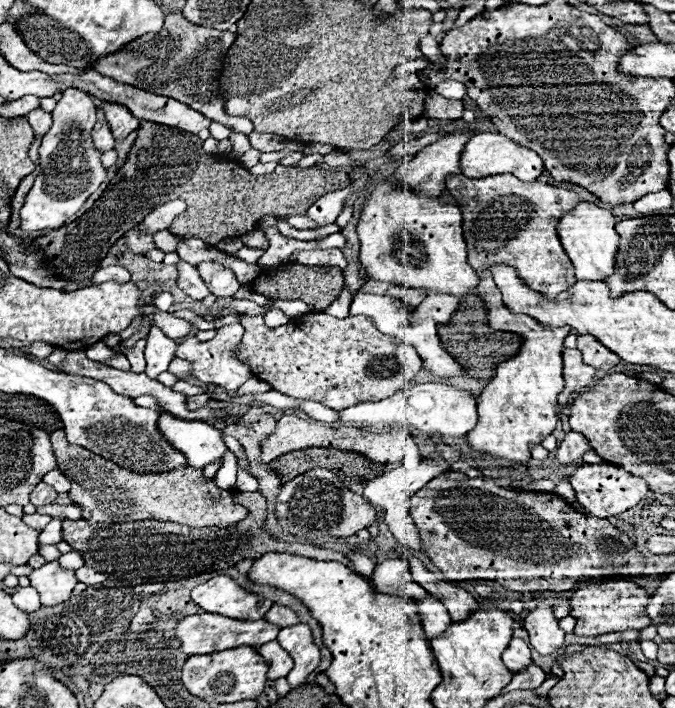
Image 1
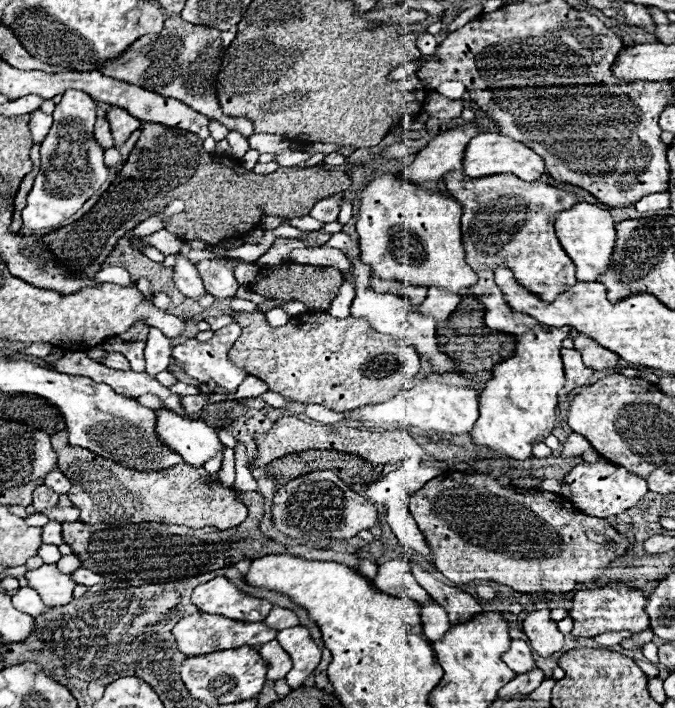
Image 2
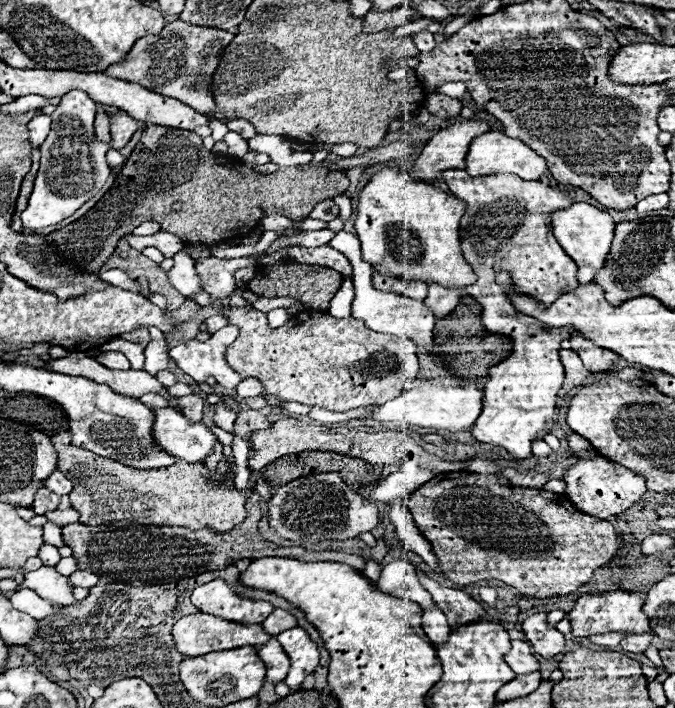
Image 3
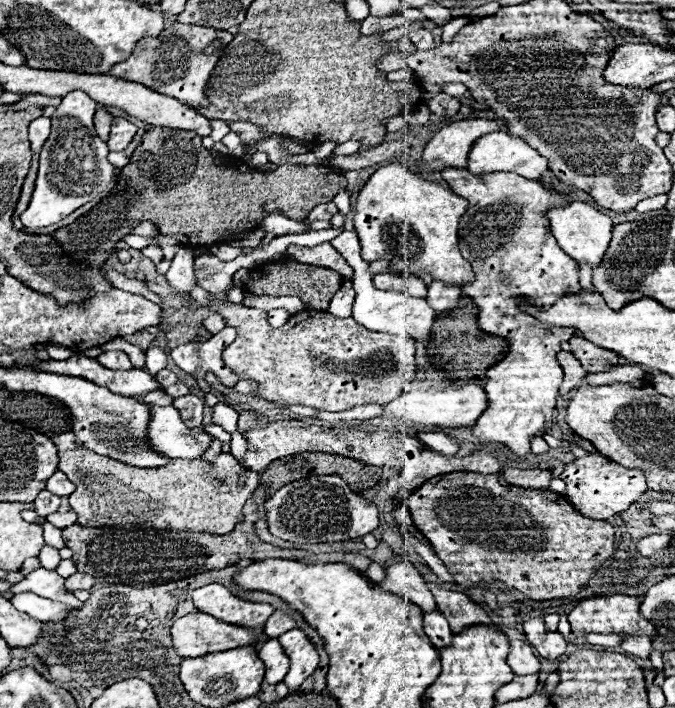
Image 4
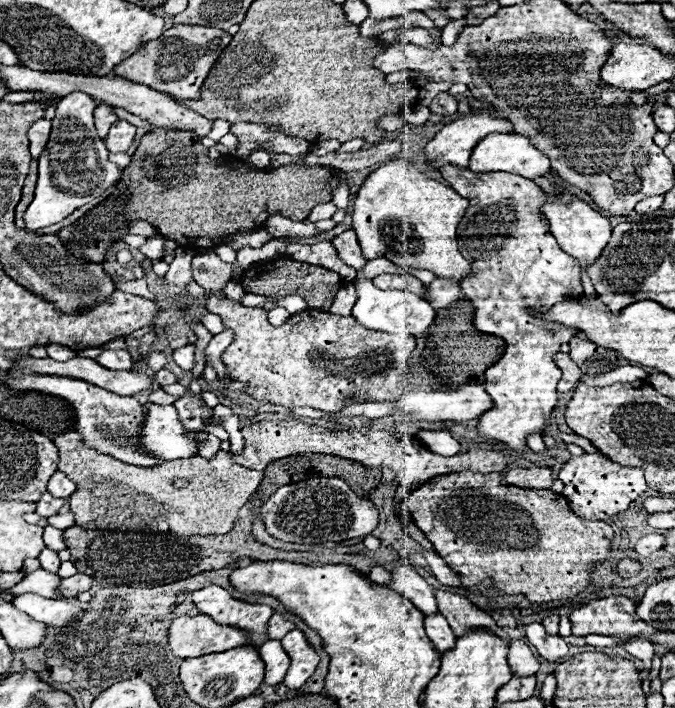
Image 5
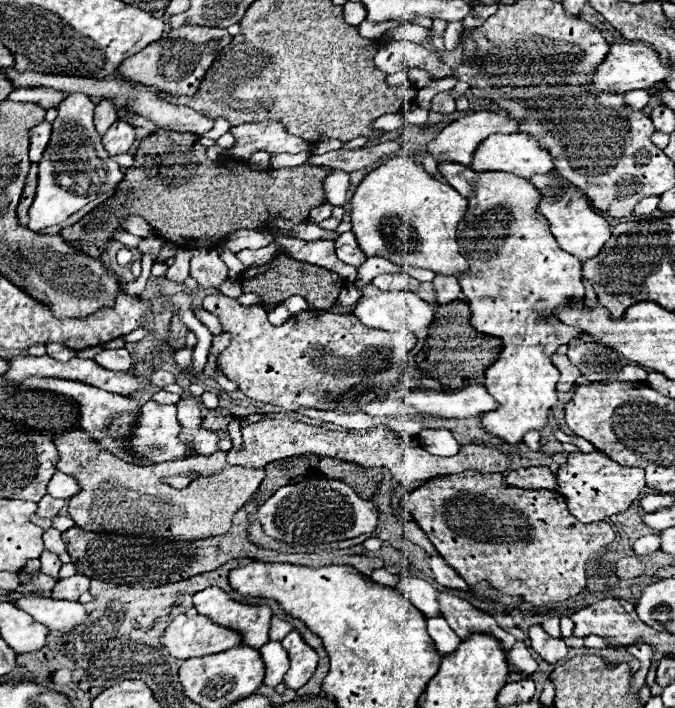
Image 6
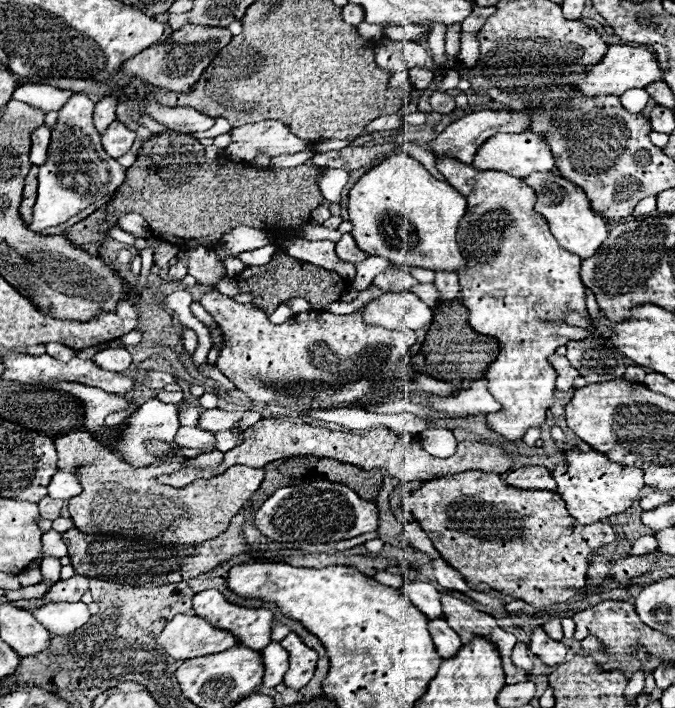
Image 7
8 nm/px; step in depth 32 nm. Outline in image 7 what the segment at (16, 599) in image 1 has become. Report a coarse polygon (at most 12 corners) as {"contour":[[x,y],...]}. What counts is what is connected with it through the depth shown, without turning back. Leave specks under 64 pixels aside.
{"contour":[[84,602],[42,604],[30,610],[60,636],[74,634],[90,618]]}

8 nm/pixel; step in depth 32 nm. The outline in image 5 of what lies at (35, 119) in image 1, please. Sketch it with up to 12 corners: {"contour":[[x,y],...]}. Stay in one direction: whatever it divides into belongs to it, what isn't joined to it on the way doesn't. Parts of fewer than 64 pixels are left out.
{"contour":[[36,120],[30,130],[30,152],[38,158],[50,136],[50,120]]}

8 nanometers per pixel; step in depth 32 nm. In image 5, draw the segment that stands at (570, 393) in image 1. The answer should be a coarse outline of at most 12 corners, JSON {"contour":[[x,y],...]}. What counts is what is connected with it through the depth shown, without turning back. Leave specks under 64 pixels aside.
{"contour":[[558,352],[554,356],[562,370],[558,392],[572,392],[584,372],[570,358]]}

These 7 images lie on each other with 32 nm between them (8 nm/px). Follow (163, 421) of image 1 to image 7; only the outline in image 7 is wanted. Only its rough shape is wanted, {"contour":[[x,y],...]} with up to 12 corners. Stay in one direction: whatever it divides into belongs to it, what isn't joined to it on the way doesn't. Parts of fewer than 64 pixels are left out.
{"contour":[[144,402],[130,416],[112,450],[132,466],[166,460],[152,456],[146,442],[176,444],[178,408]]}

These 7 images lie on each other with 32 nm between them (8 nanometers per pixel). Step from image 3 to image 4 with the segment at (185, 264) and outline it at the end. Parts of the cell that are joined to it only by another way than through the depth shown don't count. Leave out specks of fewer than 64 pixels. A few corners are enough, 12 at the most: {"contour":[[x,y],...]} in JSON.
{"contour":[[180,248],[166,272],[170,286],[190,294],[198,284],[192,250]]}

